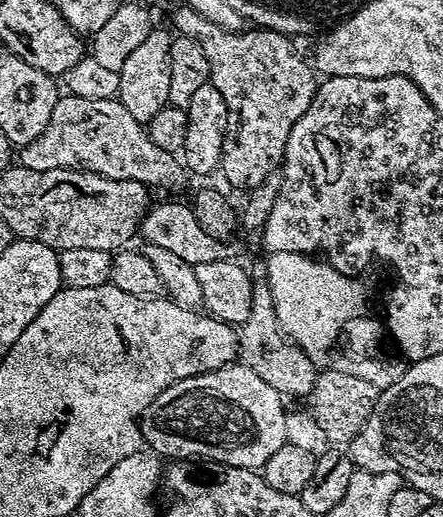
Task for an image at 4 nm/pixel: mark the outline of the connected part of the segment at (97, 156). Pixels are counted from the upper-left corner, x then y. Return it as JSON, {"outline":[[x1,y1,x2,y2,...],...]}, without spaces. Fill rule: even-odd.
{"outline":[[67,94,57,99,42,134,19,149,18,164,26,170,73,168,111,180,142,182,149,190,172,188,186,177,183,163,173,153,154,146,147,127,131,117,118,98,91,100]]}

